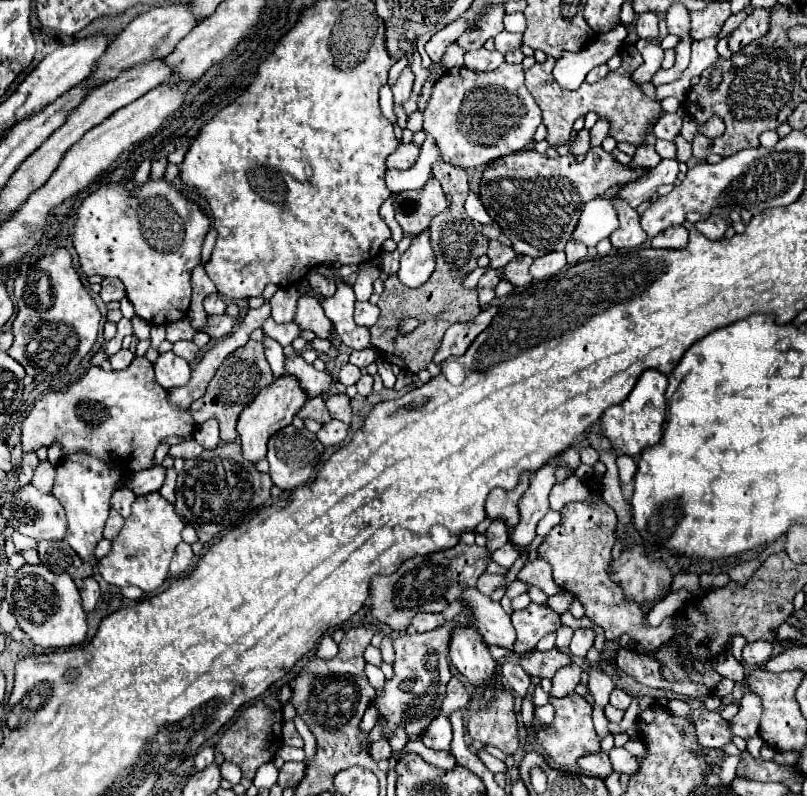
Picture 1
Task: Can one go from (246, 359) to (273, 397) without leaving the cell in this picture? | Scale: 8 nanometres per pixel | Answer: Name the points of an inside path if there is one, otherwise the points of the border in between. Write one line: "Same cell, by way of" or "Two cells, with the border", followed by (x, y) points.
Two cells, with the border (239, 418), (243, 409), (250, 405), (263, 389), (269, 388), (269, 385), (272, 385), (273, 381), (276, 380)

